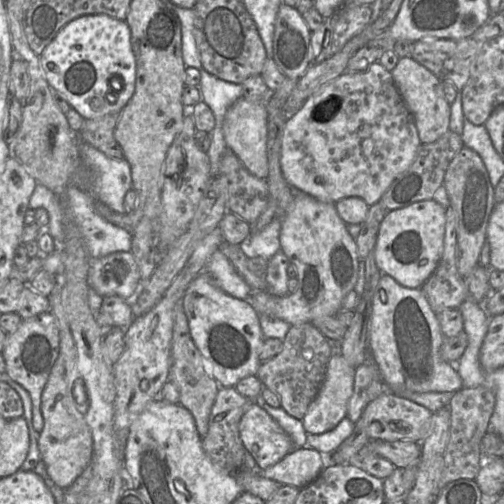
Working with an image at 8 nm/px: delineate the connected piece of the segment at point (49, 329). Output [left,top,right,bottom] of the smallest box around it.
[2,311,60,433]

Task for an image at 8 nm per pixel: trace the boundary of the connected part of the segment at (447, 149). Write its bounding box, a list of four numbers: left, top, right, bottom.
[379,130,463,211]

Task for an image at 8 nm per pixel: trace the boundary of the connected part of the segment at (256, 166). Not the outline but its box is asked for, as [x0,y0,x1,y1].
[222,99,269,180]

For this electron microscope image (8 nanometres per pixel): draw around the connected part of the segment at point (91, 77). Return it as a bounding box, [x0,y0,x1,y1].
[39,15,136,120]

